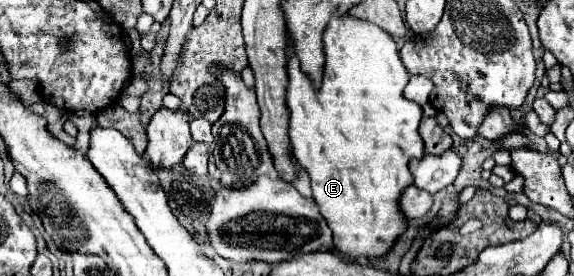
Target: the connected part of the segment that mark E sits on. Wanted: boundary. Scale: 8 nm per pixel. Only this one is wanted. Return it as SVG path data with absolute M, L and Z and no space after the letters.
M337 16L329 22L325 34L323 34L323 42L325 42L325 72L323 72L323 84L319 90L315 90L313 82L299 70L299 62L297 58L289 56L287 62L287 72L289 72L289 88L287 88L287 106L291 110L291 126L289 126L289 136L291 136L291 144L293 144L293 156L297 158L297 162L305 168L305 172L311 176L311 190L313 190L313 200L319 206L319 212L325 216L329 228L333 230L333 246L339 254L349 256L351 260L357 260L361 256L365 258L381 258L385 254L389 254L389 250L395 246L395 242L399 240L399 236L405 232L407 228L407 218L399 208L399 198L403 194L403 190L407 186L413 184L413 176L409 172L409 162L413 158L421 160L425 156L425 146L423 146L423 138L419 134L419 120L421 120L421 106L407 100L403 96L403 88L409 82L409 74L405 72L405 66L399 58L399 50L395 40L385 34L379 26L373 26L371 22L359 22L351 16Z

